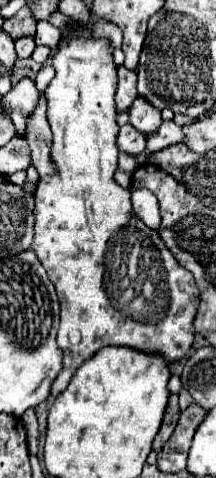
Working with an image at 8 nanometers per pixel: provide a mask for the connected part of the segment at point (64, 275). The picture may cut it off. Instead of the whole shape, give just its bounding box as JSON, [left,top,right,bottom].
[32,20,198,398]

